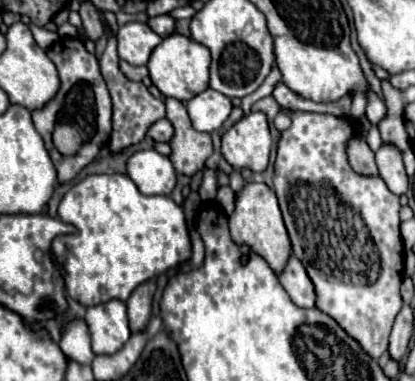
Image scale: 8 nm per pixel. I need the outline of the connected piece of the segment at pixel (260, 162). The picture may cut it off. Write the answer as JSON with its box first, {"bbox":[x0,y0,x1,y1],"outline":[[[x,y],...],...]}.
{"bbox":[222,111,272,171],"outline":[[[250,111],[242,119],[238,119],[230,129],[222,135],[222,155],[234,169],[252,169],[252,171],[264,171],[268,165],[268,155],[272,147],[272,137],[268,131],[268,121],[262,111]]]}

